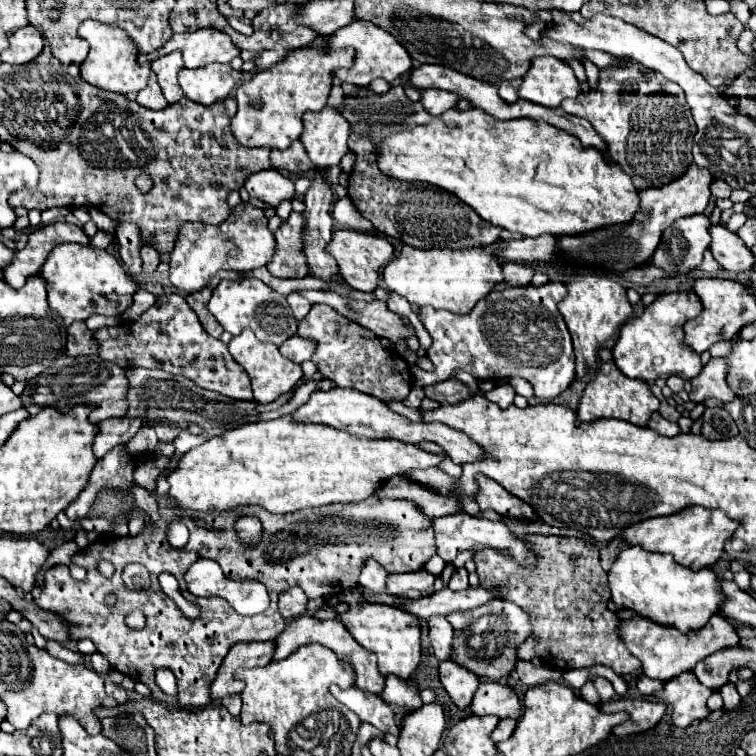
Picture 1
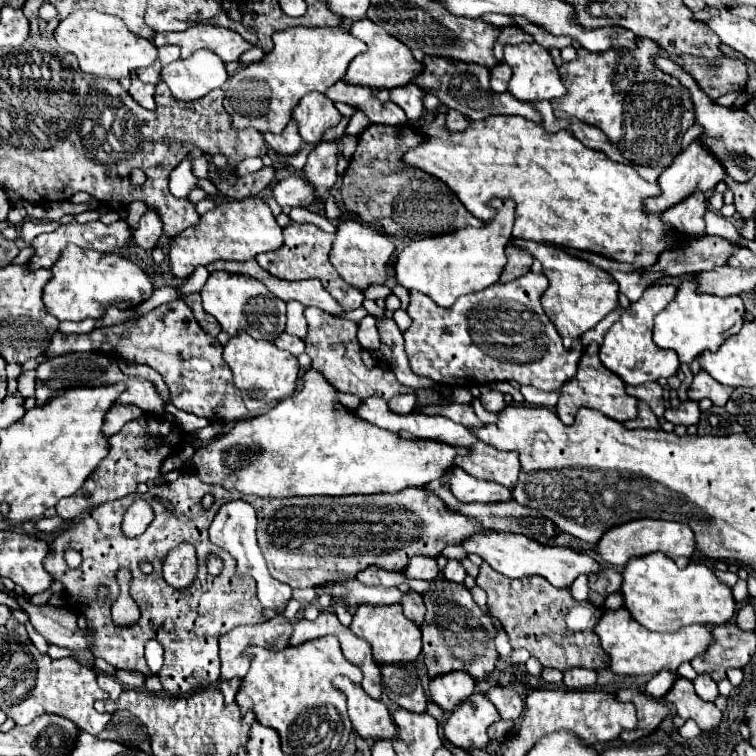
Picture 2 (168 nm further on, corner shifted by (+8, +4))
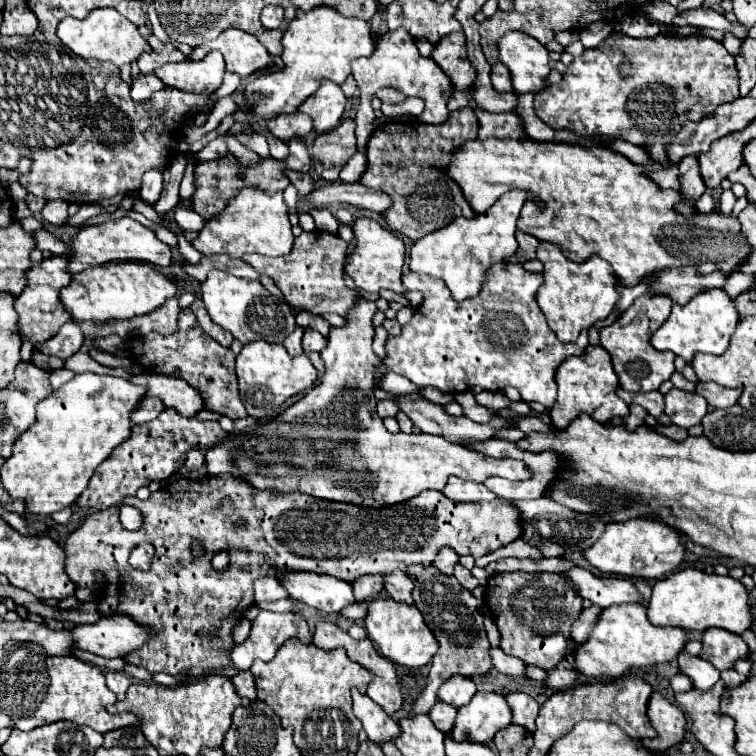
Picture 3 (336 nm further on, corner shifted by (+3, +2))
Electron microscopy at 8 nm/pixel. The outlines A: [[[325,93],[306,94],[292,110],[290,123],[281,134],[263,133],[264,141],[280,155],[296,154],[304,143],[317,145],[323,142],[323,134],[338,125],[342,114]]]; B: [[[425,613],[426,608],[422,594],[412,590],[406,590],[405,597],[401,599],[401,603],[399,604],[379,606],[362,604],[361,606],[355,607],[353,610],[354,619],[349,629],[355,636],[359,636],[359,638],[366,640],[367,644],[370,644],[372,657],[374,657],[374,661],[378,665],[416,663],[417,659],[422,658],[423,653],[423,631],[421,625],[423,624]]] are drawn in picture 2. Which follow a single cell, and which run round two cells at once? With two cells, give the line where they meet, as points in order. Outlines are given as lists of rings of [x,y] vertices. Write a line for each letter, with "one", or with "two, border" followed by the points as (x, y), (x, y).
A: two, border (291, 119), (297, 124), (303, 143)
B: two, border (400, 603), (402, 612), (420, 627)

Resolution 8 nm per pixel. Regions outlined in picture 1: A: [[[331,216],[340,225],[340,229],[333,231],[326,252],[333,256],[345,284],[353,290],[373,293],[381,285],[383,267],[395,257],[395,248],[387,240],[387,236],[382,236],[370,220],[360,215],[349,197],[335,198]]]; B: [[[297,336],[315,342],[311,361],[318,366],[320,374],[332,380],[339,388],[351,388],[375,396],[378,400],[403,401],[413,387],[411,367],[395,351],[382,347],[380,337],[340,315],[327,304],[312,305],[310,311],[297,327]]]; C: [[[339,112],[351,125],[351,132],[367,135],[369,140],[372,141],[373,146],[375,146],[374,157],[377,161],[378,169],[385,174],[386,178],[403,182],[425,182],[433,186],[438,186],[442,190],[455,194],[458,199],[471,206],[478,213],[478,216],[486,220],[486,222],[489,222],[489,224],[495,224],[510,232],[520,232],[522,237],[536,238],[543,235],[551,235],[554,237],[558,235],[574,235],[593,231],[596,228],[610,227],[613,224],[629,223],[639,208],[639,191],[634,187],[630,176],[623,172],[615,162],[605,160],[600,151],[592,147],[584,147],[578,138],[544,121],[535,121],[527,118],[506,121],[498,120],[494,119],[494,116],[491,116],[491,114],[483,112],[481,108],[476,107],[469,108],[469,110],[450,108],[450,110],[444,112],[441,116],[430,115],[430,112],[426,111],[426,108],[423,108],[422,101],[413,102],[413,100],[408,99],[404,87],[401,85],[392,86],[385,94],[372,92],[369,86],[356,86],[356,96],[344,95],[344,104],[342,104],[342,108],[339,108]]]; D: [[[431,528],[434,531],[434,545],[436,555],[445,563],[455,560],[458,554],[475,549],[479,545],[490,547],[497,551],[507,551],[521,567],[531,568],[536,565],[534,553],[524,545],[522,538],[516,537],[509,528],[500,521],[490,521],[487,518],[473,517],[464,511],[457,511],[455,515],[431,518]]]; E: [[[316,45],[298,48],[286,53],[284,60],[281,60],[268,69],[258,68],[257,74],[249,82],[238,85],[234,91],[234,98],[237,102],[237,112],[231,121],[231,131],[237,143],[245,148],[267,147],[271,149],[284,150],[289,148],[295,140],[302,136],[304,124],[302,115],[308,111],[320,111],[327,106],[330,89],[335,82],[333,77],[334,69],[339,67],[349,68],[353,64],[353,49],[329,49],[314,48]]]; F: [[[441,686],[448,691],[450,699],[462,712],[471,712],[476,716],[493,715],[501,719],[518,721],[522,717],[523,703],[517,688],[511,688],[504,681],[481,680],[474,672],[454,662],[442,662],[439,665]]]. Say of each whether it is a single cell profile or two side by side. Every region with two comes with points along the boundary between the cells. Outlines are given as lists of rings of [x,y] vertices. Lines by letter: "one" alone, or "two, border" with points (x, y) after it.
A: two, border (340, 228), (347, 227), (379, 234)
B: one
C: one
D: one
E: one
F: two, border (482, 680), (472, 696), (468, 710)

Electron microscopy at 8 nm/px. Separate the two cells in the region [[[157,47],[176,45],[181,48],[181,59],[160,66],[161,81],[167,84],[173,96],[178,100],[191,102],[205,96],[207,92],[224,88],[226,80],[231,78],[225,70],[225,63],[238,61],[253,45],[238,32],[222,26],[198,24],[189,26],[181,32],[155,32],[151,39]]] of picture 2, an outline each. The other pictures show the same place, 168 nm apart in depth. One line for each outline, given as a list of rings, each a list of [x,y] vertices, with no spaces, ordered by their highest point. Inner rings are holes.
[[[198,24],[181,32],[155,32],[151,39],[157,47],[176,45],[181,48],[181,59],[189,58],[201,49],[215,52],[223,62],[238,61],[253,45],[238,32],[222,26]]]
[[[206,49],[193,52],[189,58],[160,66],[160,76],[173,96],[186,102],[224,88],[224,82],[231,80],[225,70],[225,62],[215,52]]]

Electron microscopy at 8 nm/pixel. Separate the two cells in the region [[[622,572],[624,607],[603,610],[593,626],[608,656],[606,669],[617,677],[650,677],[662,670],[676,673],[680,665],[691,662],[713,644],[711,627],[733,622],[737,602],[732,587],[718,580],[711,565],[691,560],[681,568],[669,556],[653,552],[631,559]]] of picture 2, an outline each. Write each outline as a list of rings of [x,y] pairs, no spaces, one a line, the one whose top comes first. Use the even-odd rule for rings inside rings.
[[[653,552],[642,557],[635,557],[628,561],[626,568],[622,569],[621,593],[623,595],[623,606],[631,615],[631,619],[639,622],[642,627],[653,632],[676,632],[693,624],[703,624],[706,627],[714,627],[733,622],[737,602],[732,593],[732,587],[718,580],[711,565],[706,566],[697,560],[691,560],[685,568],[678,567],[675,560],[665,556],[662,552]]]
[[[626,607],[617,610],[603,610],[600,620],[593,626],[602,651],[608,658],[606,669],[617,677],[623,675],[653,676],[662,670],[675,672],[685,662],[702,655],[713,644],[711,629],[703,624],[693,624],[676,632],[653,632],[631,619]]]

